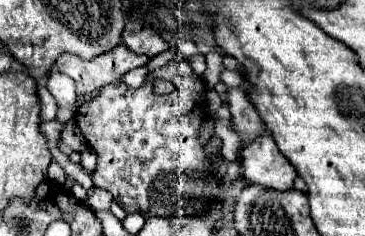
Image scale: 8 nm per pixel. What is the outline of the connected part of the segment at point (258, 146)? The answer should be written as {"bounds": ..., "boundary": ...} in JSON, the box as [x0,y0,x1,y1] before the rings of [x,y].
{"bounds":[243,133,297,191],"boundary":[[[269,133],[243,149],[243,173],[247,181],[275,191],[293,189],[297,177],[295,167],[277,151]]]}

